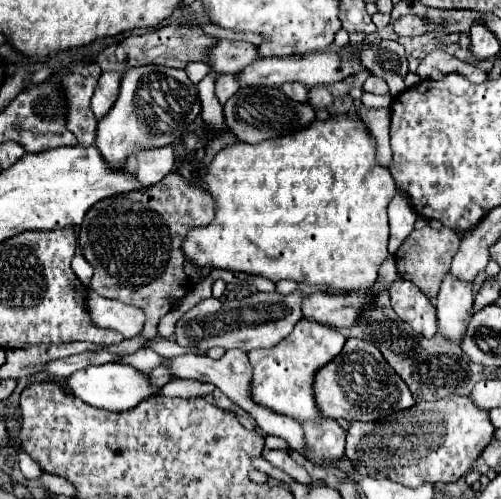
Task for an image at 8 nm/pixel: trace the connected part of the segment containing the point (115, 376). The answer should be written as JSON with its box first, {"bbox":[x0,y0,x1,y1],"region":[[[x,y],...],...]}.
{"bbox":[65,364,155,410],"region":[[[101,364],[101,366],[87,366],[83,370],[73,372],[67,380],[65,380],[65,388],[75,394],[77,398],[81,398],[83,402],[91,404],[91,406],[99,406],[105,410],[129,410],[133,406],[137,406],[141,400],[149,398],[155,394],[155,386],[149,384],[147,374],[141,374],[139,370],[127,366],[127,364]]]}

